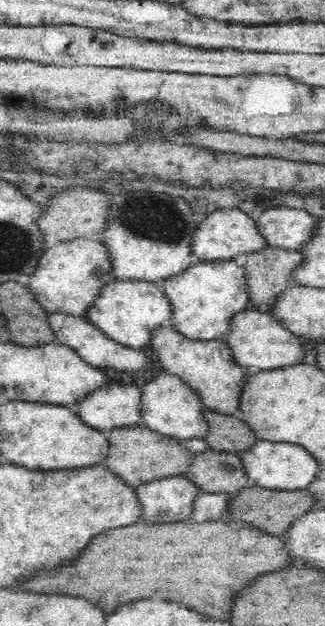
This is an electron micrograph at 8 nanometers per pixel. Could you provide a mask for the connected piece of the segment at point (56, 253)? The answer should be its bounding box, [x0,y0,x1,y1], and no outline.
[27,236,113,316]

